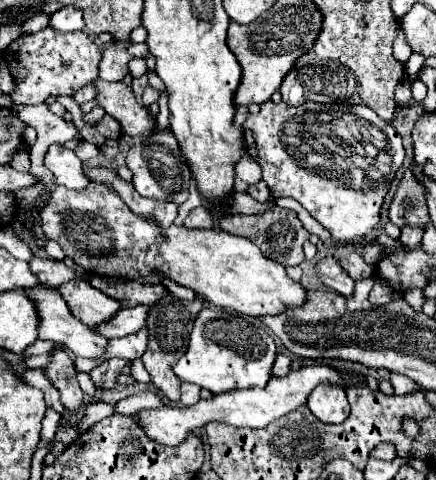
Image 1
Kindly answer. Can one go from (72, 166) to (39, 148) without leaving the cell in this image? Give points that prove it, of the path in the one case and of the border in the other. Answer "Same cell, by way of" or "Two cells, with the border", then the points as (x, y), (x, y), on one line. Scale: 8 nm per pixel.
Two cells, with the border (56, 185), (54, 183), (54, 176), (44, 167), (44, 153), (54, 143), (64, 144)

